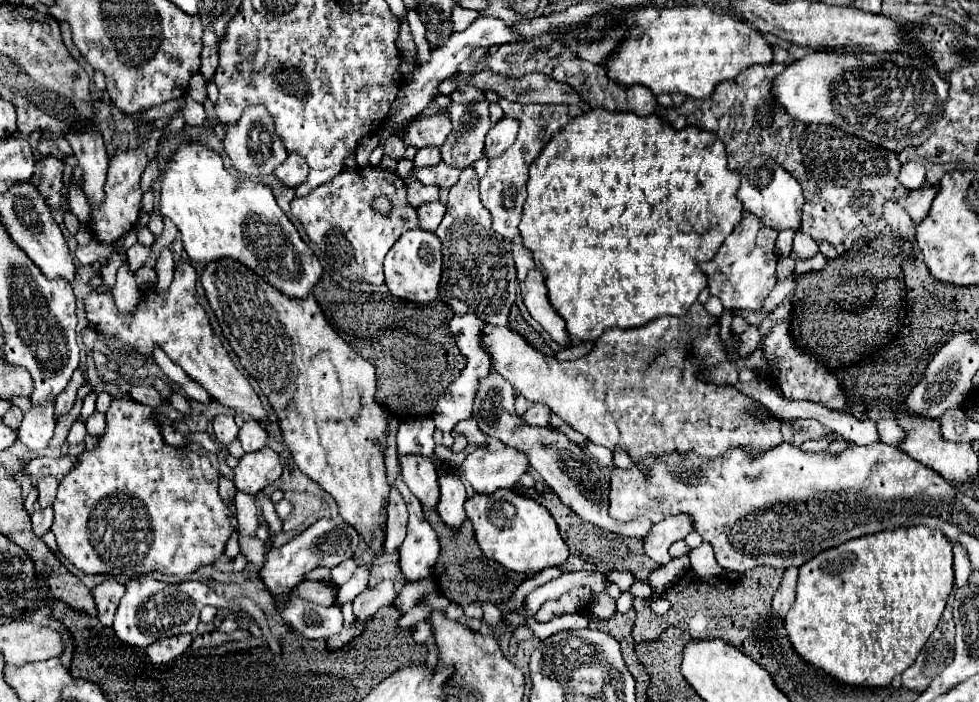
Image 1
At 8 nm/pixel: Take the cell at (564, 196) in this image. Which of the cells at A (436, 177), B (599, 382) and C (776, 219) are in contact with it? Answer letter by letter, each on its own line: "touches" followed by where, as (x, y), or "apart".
A: apart
B: touches (645, 324)
C: touches (736, 190)

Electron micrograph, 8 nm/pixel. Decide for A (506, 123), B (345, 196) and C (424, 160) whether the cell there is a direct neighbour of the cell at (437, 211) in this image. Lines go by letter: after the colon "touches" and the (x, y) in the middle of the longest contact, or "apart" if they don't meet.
A: apart
B: touches (418, 217)
C: apart

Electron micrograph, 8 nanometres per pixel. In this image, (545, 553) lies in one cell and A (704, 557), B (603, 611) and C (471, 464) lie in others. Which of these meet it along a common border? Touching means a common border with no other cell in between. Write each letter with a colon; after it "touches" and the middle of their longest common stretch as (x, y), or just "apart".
A: apart
B: apart
C: touches (495, 490)

